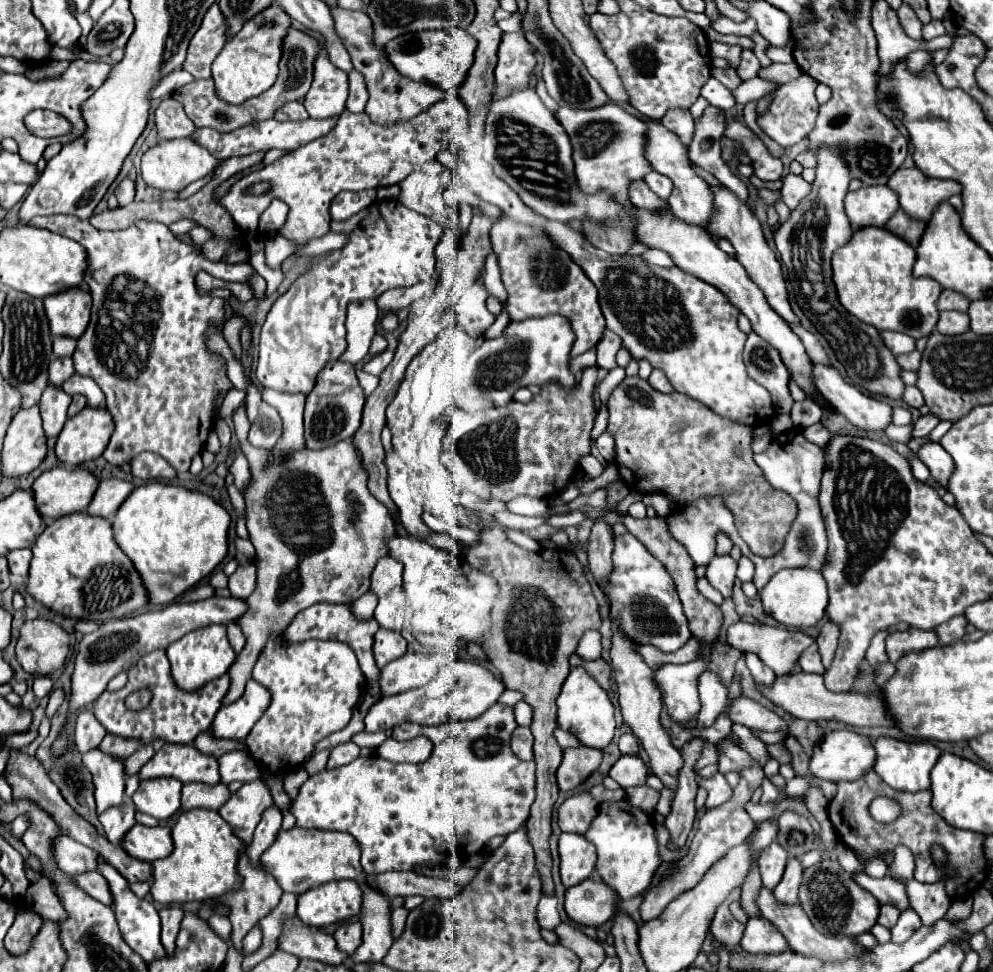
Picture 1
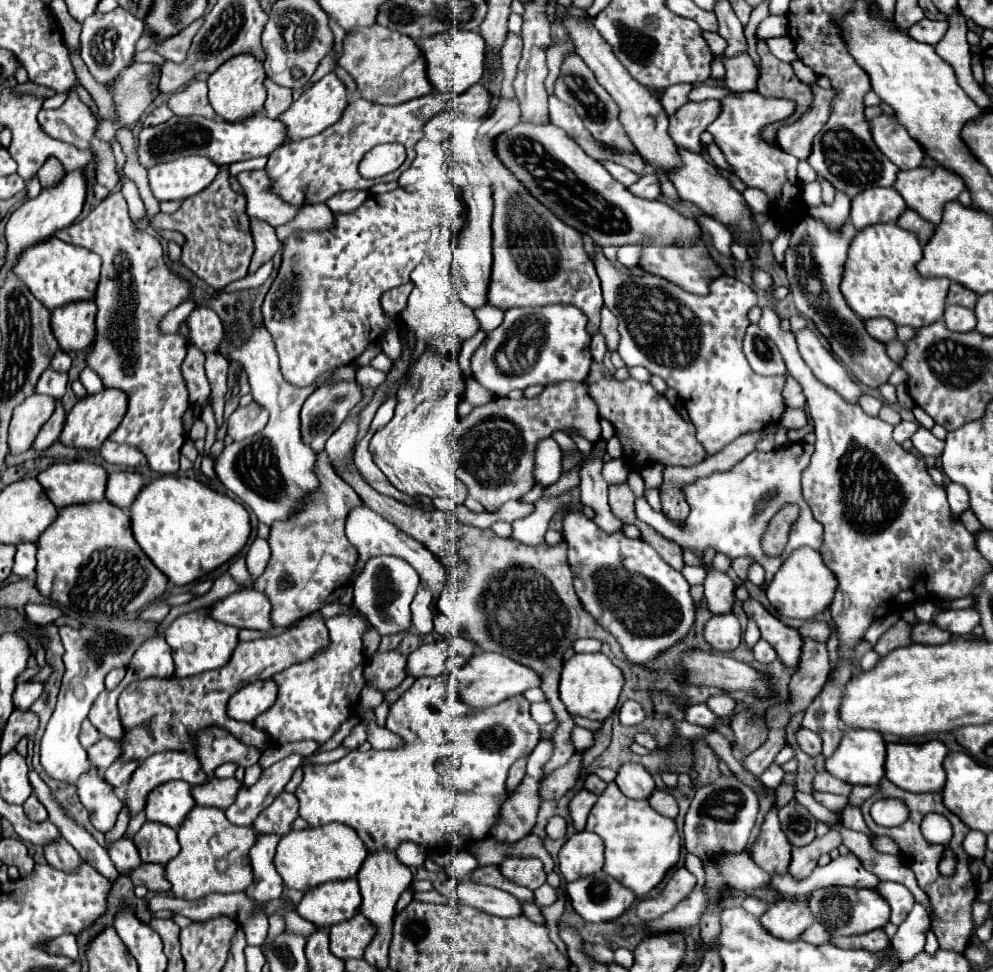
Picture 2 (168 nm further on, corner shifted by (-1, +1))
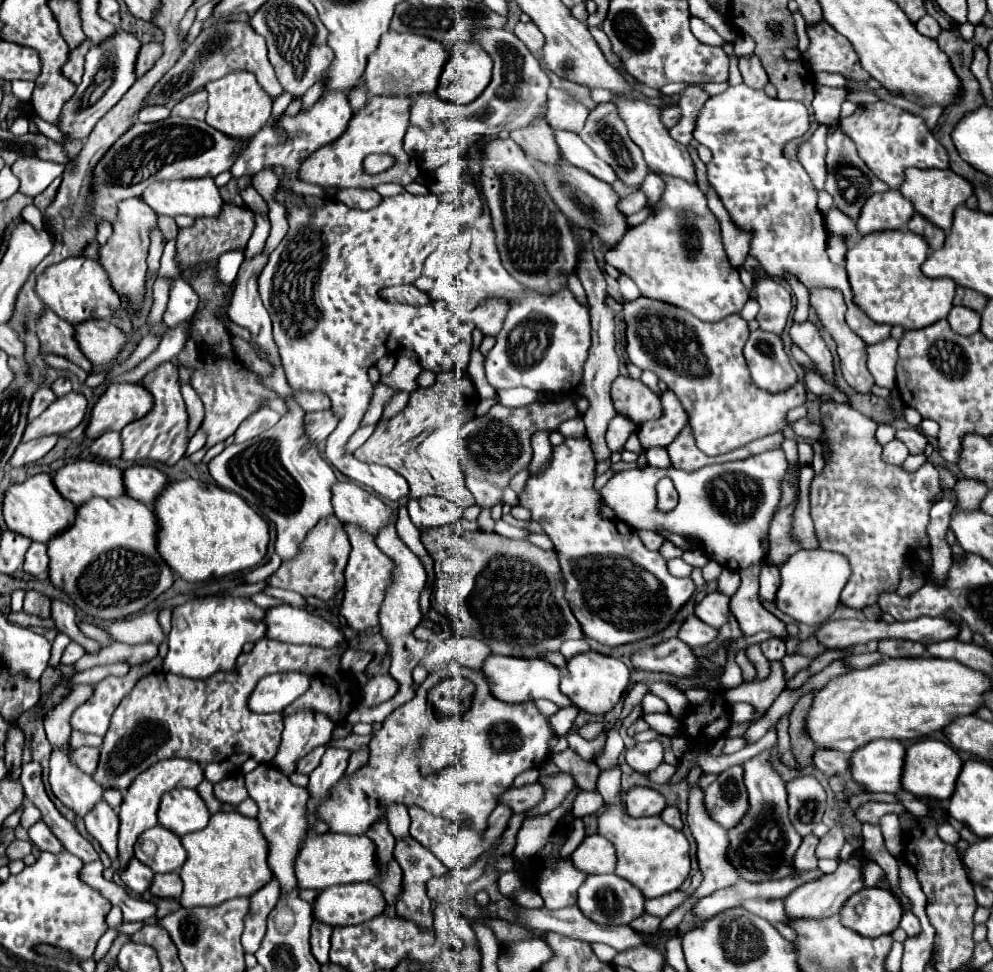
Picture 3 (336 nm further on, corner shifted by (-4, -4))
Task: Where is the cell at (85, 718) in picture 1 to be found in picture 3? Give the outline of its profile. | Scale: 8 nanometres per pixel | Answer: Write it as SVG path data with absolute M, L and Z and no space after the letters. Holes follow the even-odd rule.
M72 730L72 736L70 736L70 744L74 748L82 748L82 746L96 746L100 748L102 744L102 738L96 736L96 734L84 734L84 732L78 732L78 730Z

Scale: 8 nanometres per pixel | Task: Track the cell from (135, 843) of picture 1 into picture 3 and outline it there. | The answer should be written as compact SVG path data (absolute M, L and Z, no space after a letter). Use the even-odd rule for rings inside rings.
M154 826L154 828L146 830L140 836L134 852L136 852L136 858L140 862L148 864L154 872L174 872L186 860L186 850L180 842L180 836L176 836L174 832L170 832L162 826Z

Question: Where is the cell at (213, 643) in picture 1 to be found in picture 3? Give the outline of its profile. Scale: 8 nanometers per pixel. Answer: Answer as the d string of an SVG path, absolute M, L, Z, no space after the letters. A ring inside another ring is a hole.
M204 596L176 606L172 612L172 630L168 634L170 650L164 658L164 672L204 680L216 672L228 670L246 642L258 642L264 638L264 624L258 622L262 616L264 610L250 598Z

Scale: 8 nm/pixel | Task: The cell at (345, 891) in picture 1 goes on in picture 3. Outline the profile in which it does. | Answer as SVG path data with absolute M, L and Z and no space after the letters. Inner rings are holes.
M370 882L330 886L314 900L314 918L328 926L352 926L378 916L386 908L382 892Z

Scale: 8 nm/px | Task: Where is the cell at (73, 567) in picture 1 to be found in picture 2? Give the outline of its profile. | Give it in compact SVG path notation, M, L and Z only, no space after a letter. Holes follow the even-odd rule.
M93 501L81 505L69 505L59 511L55 523L51 523L37 541L37 589L43 597L49 597L63 607L71 609L83 619L123 619L137 615L145 605L159 599L169 585L169 579L153 565L153 561L141 551L133 537L129 513L111 501Z

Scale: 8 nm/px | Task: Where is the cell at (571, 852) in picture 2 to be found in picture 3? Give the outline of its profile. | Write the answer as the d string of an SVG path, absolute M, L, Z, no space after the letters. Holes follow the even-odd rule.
M600 834L586 836L570 860L584 874L612 874L616 868L614 846Z

